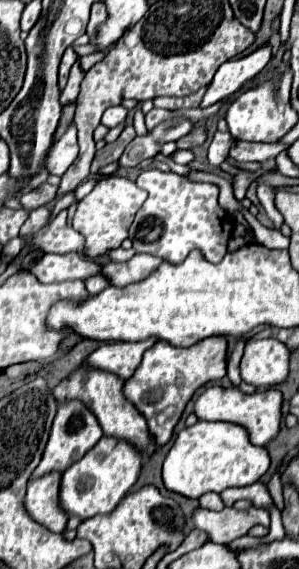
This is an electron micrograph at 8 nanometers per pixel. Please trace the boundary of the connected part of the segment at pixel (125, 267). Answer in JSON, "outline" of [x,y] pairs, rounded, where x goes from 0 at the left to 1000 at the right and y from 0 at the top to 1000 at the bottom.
{"outline":[[[452,446],[431,460],[351,460],[338,467],[338,482],[365,492],[371,503],[425,503],[485,492],[512,475],[525,475],[538,460],[538,453],[505,446]]]}

